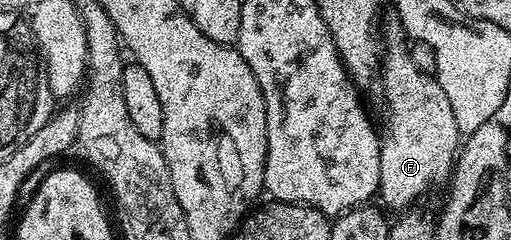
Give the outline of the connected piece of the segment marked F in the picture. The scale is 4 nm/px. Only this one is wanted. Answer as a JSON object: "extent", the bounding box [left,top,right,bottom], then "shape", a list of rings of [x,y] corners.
{"extent":[378,18,460,210],"shape":[[[390,18],[384,24],[384,51],[380,56],[381,84],[382,96],[386,99],[386,132],[384,128],[380,136],[382,149],[378,196],[387,209],[405,210],[415,207],[429,188],[437,184],[445,185],[449,181],[460,151],[460,133],[456,118],[452,115],[452,105],[448,103],[438,79],[418,69],[416,62],[412,62],[402,24],[397,18]]]}

